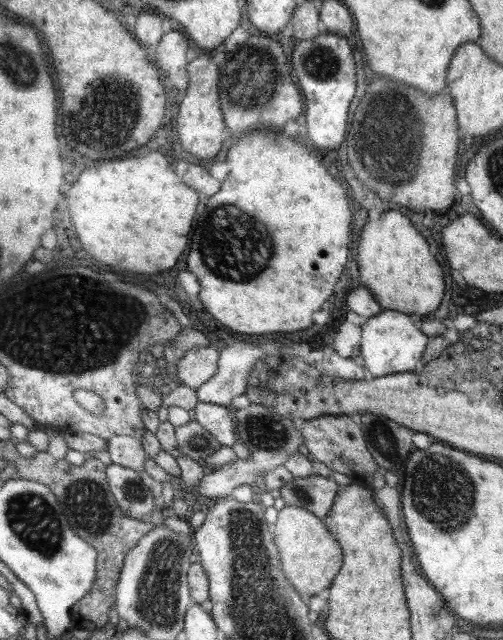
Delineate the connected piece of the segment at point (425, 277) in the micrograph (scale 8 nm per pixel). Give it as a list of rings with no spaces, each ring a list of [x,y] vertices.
[[[387,211],[381,215],[379,221],[373,221],[362,229],[359,237],[361,239],[357,239],[357,261],[363,287],[373,293],[373,297],[383,309],[425,316],[425,313],[431,313],[441,305],[445,293],[443,271],[439,267],[439,261],[431,255],[429,243],[419,235],[419,231],[415,231],[415,227],[405,215],[401,215],[399,211]]]

